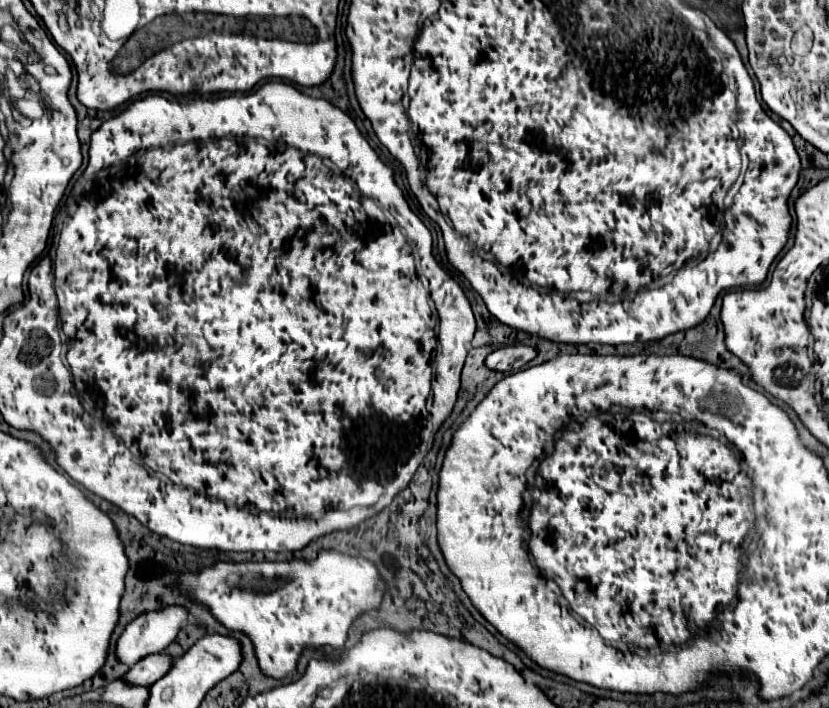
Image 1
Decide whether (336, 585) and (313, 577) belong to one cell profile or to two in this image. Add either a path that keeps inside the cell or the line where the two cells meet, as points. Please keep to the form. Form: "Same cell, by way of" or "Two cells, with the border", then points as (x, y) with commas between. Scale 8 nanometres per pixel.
Same cell, by way of (330, 578)

